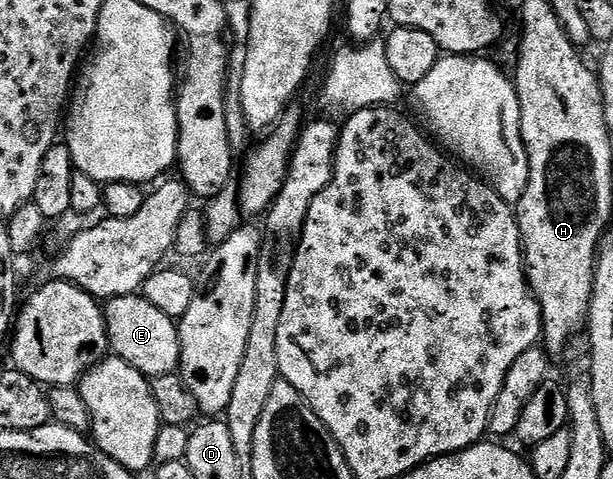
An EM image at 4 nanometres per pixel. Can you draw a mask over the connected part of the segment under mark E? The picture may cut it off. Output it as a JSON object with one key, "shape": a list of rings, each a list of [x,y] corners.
{"shape":[[[136,293],[110,298],[104,303],[103,317],[109,333],[109,348],[116,357],[131,364],[138,372],[152,380],[172,374],[181,365],[181,345],[177,335],[178,323],[169,318],[155,304]]]}

